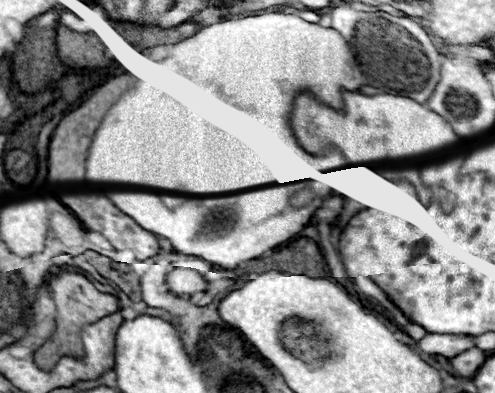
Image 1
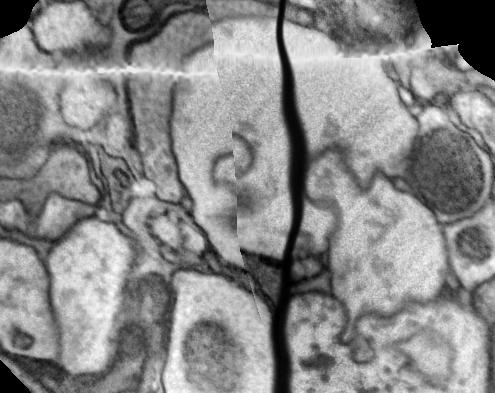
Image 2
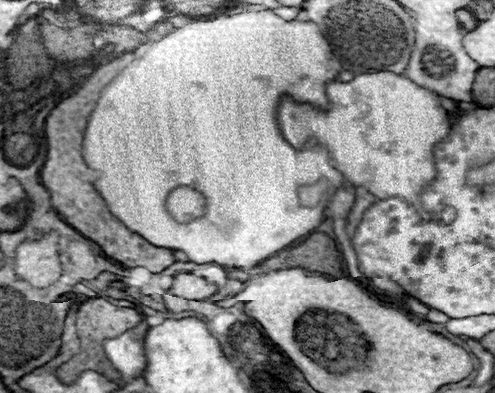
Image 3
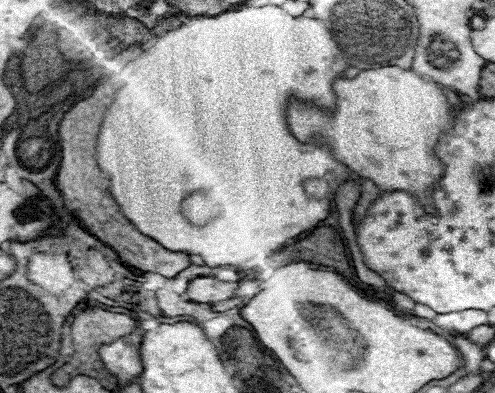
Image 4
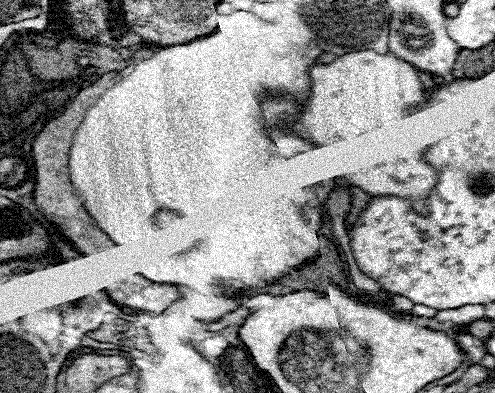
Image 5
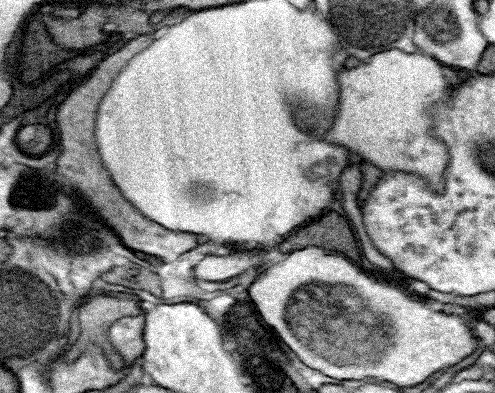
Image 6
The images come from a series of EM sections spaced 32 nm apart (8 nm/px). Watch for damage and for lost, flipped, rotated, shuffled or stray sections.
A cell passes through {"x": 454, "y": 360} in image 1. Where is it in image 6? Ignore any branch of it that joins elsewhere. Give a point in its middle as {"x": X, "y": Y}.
{"x": 493, "y": 316}

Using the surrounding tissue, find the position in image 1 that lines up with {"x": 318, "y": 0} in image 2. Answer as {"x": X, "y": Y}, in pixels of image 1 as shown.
{"x": 187, "y": 6}

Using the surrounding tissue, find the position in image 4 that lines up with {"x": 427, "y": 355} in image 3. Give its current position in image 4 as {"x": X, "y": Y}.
{"x": 413, "y": 351}

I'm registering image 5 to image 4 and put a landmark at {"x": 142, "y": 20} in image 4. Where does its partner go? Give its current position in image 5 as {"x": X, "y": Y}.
{"x": 117, "y": 49}

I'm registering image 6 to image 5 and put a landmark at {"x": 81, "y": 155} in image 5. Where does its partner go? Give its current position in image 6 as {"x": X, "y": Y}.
{"x": 109, "y": 123}

